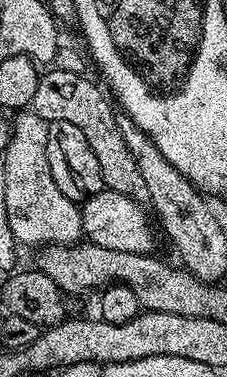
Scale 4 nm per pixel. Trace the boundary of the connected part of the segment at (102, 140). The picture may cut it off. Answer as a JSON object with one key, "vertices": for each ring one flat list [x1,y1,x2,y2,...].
{"vertices":[[54,67,49,71,50,73,47,71,41,73,39,87,35,87,32,113,39,115,46,123,62,121,79,127,87,143,91,143,95,159,99,159,99,171,103,175,105,188,119,191,119,195,127,195,142,203,148,202,147,187,143,183,143,175,139,172,139,163,135,155,127,151,127,143,123,143,123,131,119,131,117,122,118,110,107,96,106,90,100,84,97,86,85,73,63,71]]}

